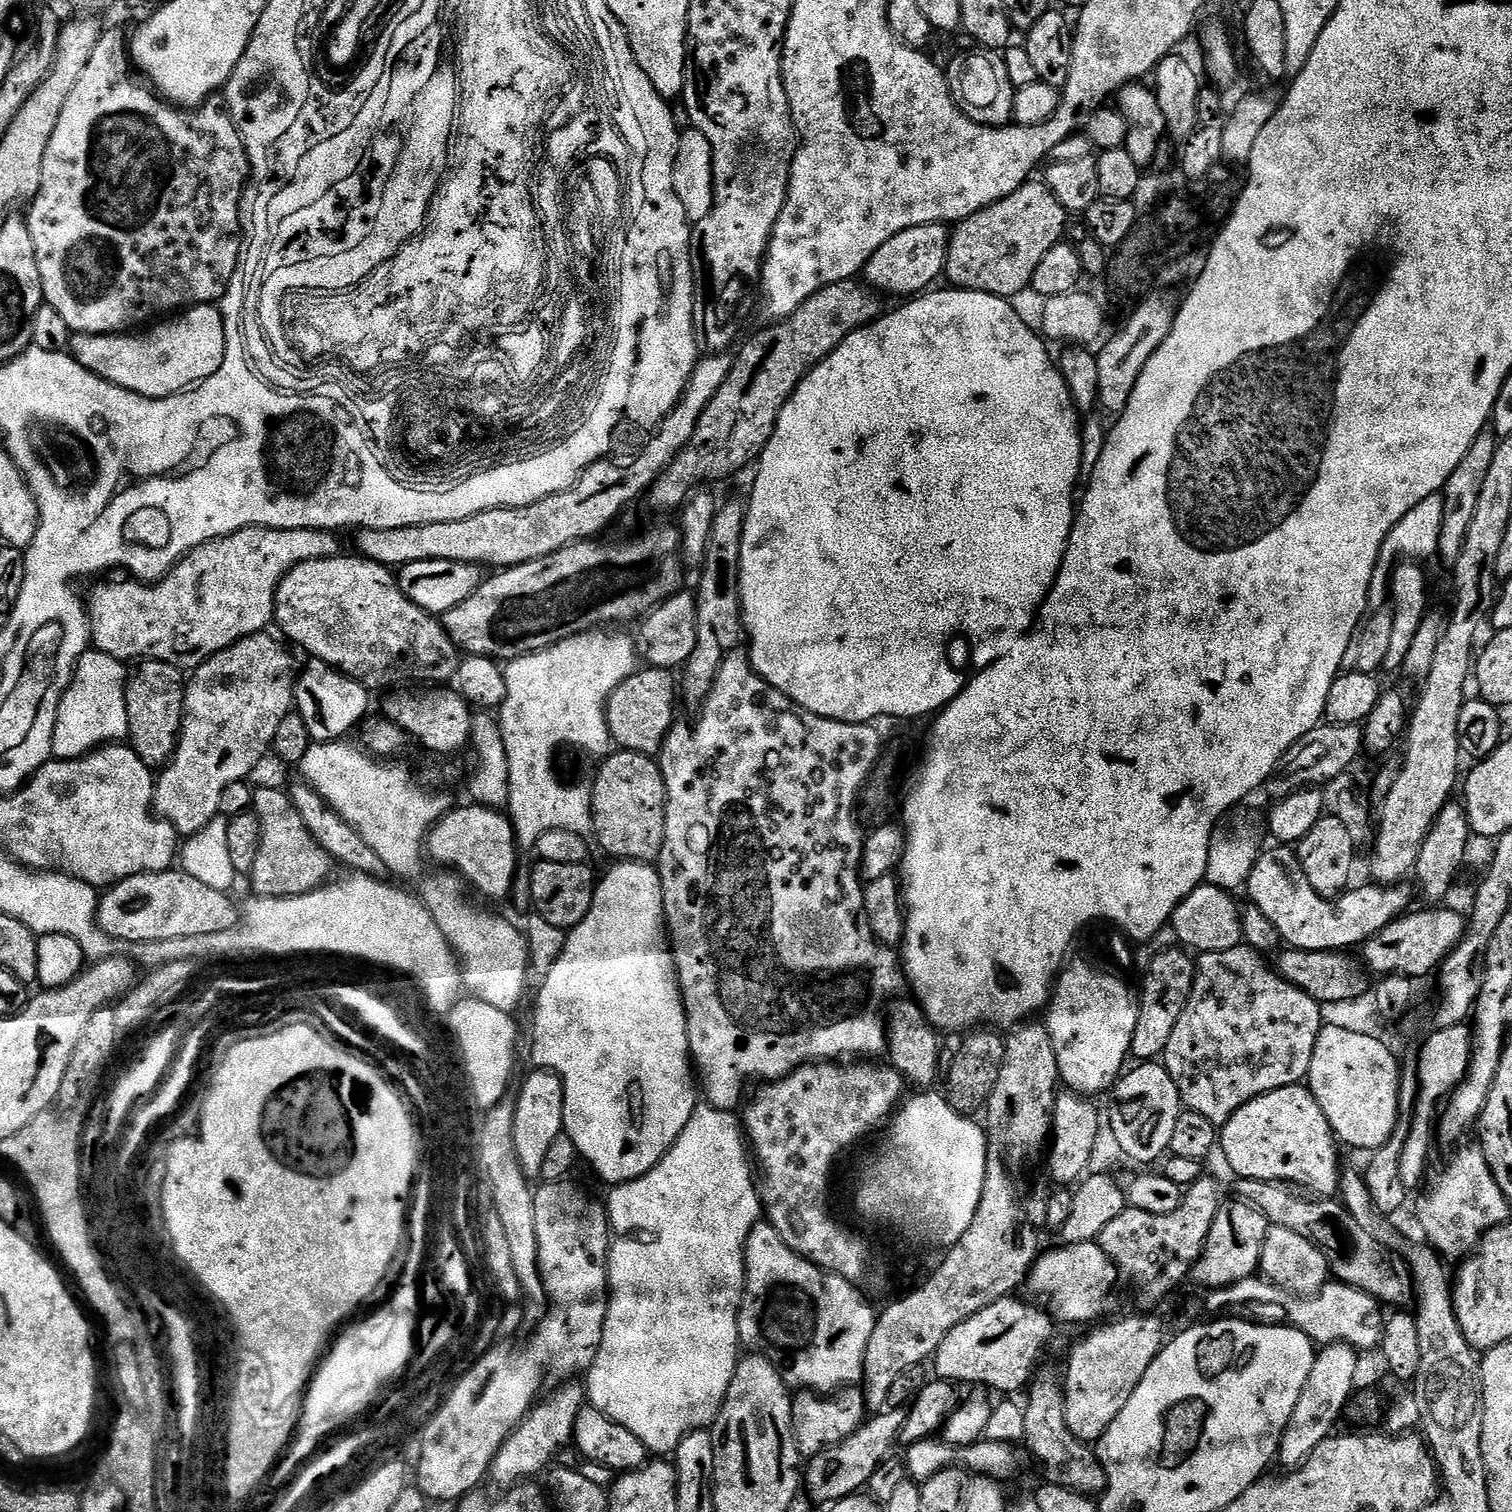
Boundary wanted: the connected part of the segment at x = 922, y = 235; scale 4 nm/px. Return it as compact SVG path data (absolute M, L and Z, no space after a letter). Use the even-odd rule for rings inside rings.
M923 224L910 230L902 230L886 242L886 246L878 246L865 266L863 279L875 291L881 294L889 292L892 296L912 298L925 290L931 289L936 279L944 276L944 263L948 257L948 238L950 232L944 224Z

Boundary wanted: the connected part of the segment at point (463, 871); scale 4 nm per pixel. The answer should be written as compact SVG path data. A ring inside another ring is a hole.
M473 802L468 806L453 807L440 817L428 834L427 855L440 863L437 865L455 872L473 889L476 887L486 899L504 900L511 894L512 883L516 880L518 849L512 821L503 811Z

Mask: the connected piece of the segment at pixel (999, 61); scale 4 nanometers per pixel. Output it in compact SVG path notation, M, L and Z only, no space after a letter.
M977 47L976 52L960 52L946 64L948 88L954 102L974 122L1000 128L1012 120L1016 87L1010 82L1006 62L999 51Z

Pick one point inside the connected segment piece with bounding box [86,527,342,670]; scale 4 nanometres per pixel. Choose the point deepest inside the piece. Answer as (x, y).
(224, 590)

